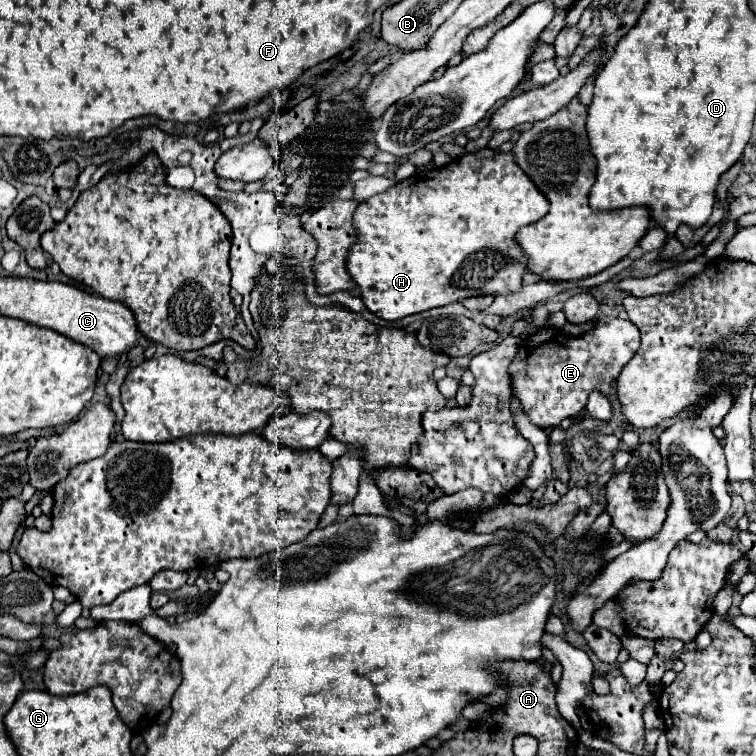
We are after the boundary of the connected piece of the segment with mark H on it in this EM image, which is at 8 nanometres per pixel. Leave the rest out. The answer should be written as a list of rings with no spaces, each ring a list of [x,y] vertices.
[[[492,148],[466,152],[460,158],[452,160],[450,164],[442,166],[442,168],[434,168],[434,170],[428,170],[428,172],[416,172],[414,176],[394,184],[386,192],[380,192],[372,198],[360,202],[358,208],[354,210],[354,216],[352,216],[352,224],[354,224],[354,230],[356,230],[356,242],[348,250],[346,272],[350,274],[350,278],[360,288],[360,298],[364,300],[366,308],[372,314],[376,314],[378,318],[390,320],[390,322],[400,320],[400,318],[410,316],[410,314],[418,314],[418,312],[424,312],[424,310],[432,310],[432,308],[440,308],[440,306],[446,306],[446,304],[452,304],[452,302],[460,302],[460,300],[470,298],[470,296],[510,294],[510,292],[516,292],[516,290],[522,288],[522,276],[528,272],[526,270],[526,256],[522,254],[520,246],[514,242],[514,236],[522,226],[534,224],[542,216],[546,216],[548,206],[550,206],[548,200],[538,192],[538,188],[532,184],[532,180],[518,168],[518,164],[514,162],[514,156],[510,152],[502,154],[502,152],[492,150]]]

